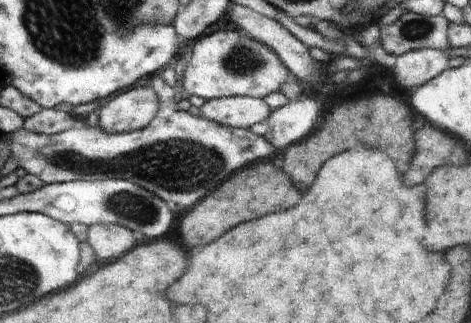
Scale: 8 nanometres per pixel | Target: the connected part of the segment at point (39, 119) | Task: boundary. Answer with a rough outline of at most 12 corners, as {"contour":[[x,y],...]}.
{"contour":[[44,108],[27,131],[55,135],[78,126],[75,114]]}

